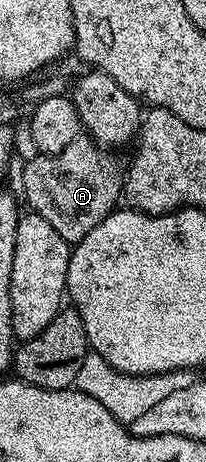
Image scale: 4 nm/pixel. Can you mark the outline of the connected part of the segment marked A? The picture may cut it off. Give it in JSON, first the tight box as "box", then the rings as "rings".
{"box":[23,136,125,244],"rings":[[[80,136],[65,148],[65,152],[56,154],[36,153],[35,158],[31,158],[23,166],[23,194],[27,197],[27,202],[34,213],[40,214],[69,244],[80,242],[105,216],[109,216],[117,209],[123,194],[123,183],[125,181],[124,171],[119,170],[119,162],[114,158],[110,149],[104,148],[98,142],[87,136]]]}

